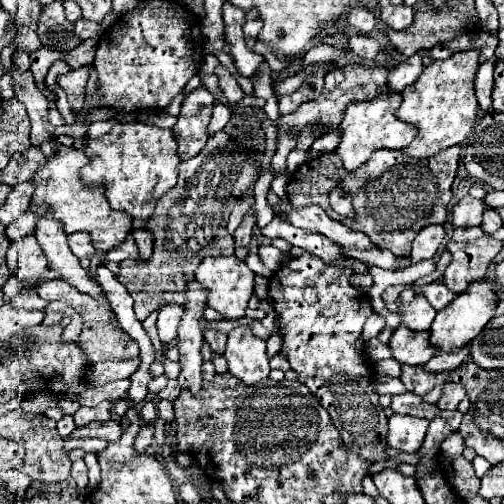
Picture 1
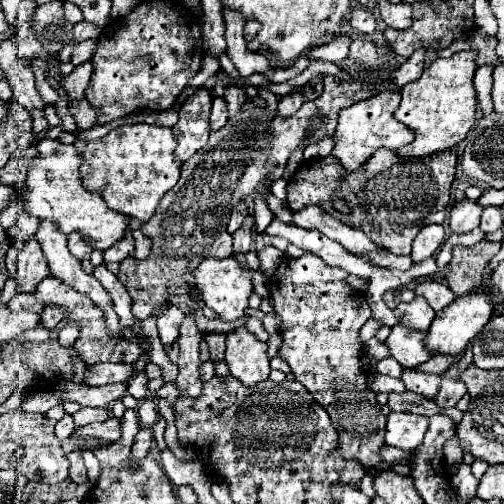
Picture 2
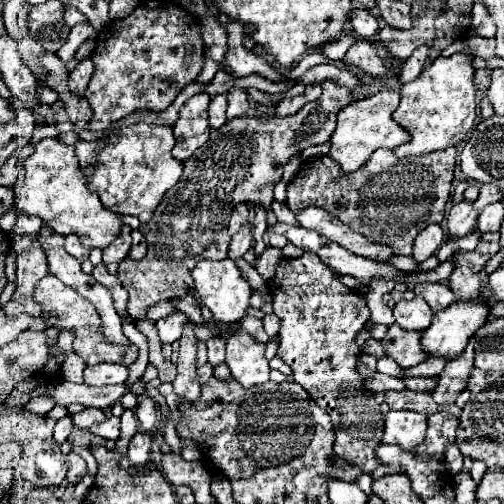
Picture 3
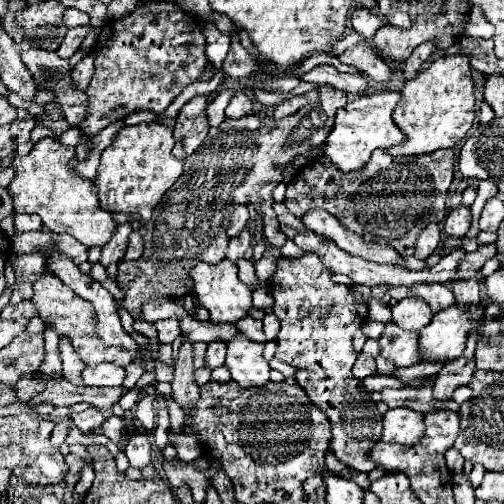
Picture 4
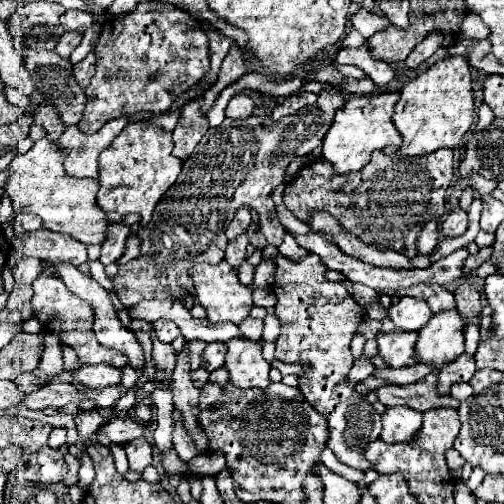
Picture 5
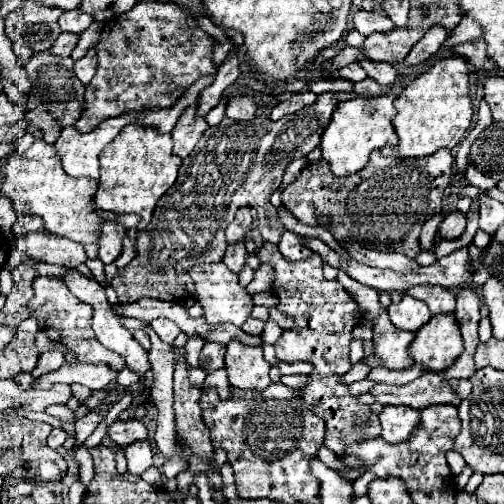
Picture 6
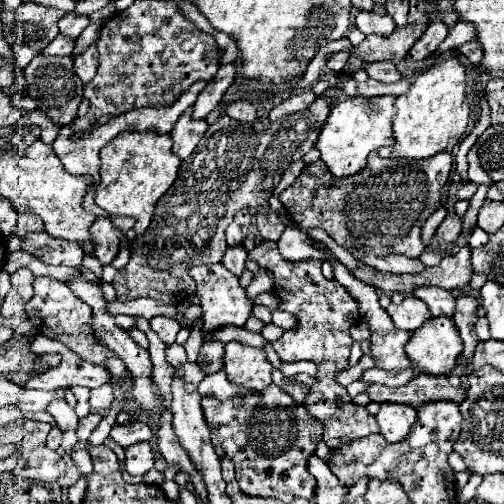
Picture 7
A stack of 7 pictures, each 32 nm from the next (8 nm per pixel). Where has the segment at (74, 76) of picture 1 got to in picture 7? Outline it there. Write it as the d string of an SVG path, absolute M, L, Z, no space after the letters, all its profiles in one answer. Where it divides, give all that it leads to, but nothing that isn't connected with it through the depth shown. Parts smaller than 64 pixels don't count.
M90 44L82 54L74 58L74 70L80 76L80 80L86 84L92 80L96 68L98 68L98 48L96 44Z

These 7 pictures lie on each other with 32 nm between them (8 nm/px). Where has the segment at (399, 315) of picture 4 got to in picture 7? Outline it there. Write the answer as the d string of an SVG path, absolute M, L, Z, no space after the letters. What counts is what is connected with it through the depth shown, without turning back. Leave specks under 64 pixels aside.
M406 296L402 300L402 304L398 304L398 306L390 304L386 308L386 312L390 314L394 326L400 330L406 330L406 332L418 330L430 318L428 306L416 296Z

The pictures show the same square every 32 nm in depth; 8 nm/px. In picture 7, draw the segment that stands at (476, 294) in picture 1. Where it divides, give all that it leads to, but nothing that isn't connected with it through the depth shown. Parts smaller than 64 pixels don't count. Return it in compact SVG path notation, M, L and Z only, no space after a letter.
M450 318L426 320L424 328L418 328L406 344L406 356L410 358L412 368L416 368L420 374L432 374L432 376L446 376L458 362L460 352L462 352L462 340Z

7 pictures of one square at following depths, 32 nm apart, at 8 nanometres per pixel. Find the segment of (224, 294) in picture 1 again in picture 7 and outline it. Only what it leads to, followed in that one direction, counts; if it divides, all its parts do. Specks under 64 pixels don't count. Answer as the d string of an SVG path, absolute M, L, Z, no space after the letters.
M206 264L190 268L190 276L196 282L196 294L200 296L202 306L202 340L210 342L214 332L224 326L244 326L252 314L252 302L246 298L244 288L238 284L238 278L224 268L224 264Z

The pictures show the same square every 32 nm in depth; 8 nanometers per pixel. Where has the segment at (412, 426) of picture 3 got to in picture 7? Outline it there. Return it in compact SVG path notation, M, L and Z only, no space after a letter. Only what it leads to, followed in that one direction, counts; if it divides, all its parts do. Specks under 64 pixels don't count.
M380 402L380 410L376 414L376 422L380 426L380 434L388 442L398 442L408 436L412 424L416 422L416 408L408 404L392 404Z

